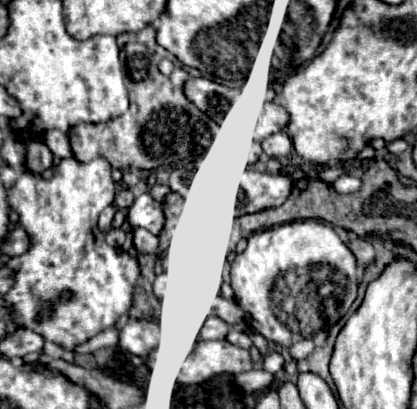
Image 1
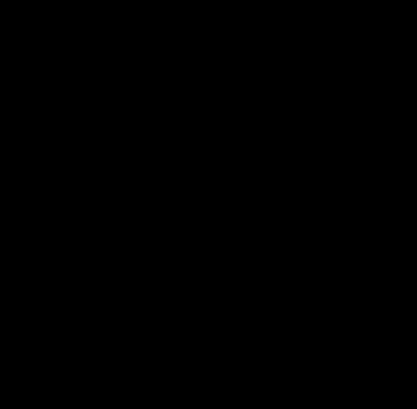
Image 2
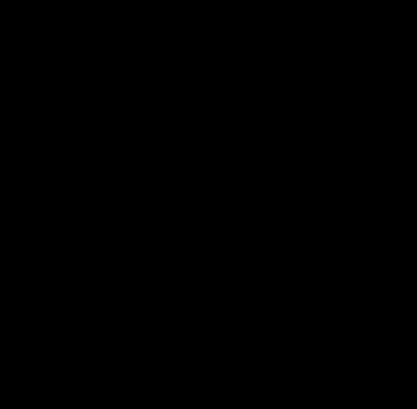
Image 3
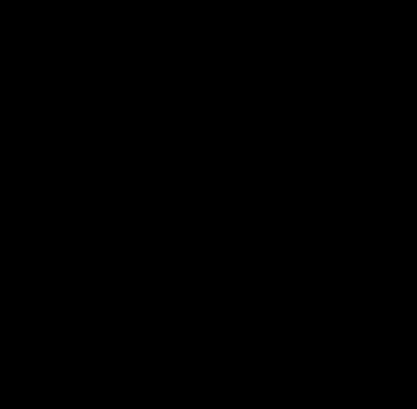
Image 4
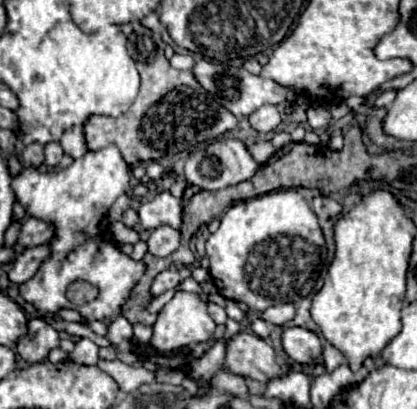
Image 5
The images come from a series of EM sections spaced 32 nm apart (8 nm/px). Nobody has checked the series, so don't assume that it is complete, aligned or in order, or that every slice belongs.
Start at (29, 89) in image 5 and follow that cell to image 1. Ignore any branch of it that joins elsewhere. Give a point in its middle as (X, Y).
(58, 82)

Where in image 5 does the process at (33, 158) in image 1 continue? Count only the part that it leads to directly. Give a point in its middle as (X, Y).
(54, 154)

